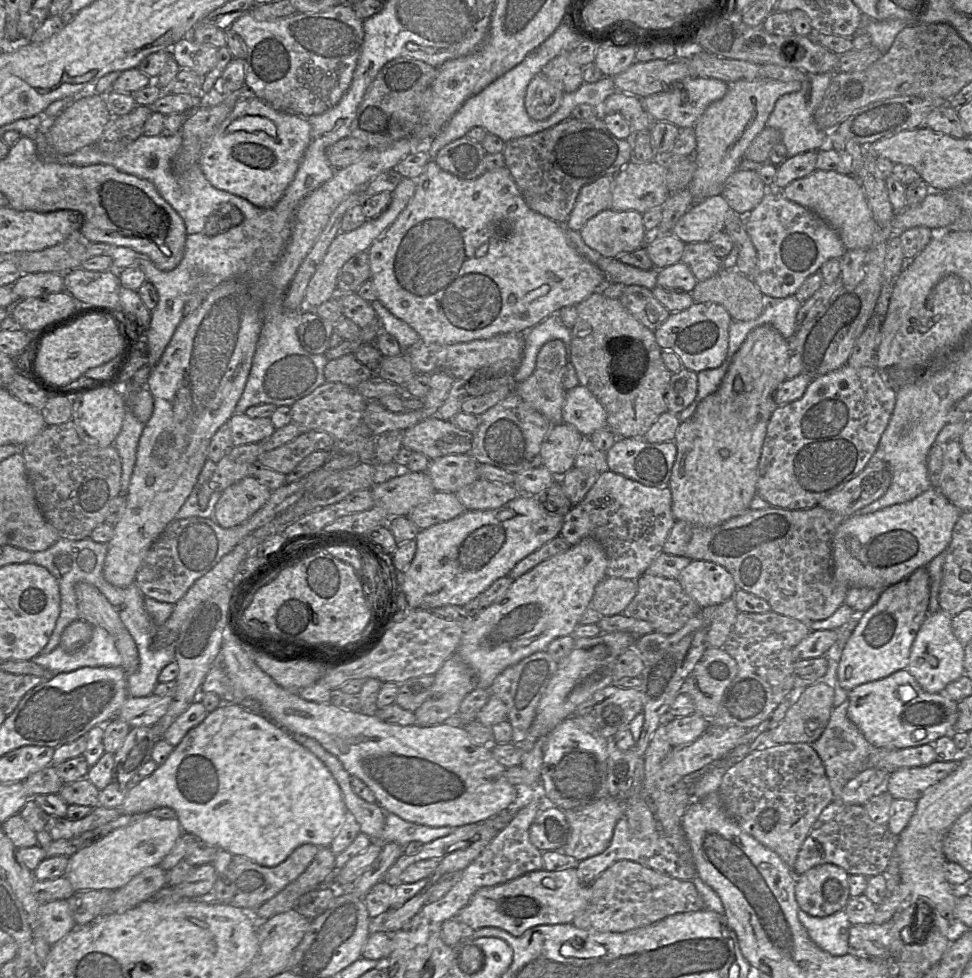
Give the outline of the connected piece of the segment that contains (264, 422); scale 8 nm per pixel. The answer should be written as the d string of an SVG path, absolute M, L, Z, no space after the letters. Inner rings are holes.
M233 414L227 425L231 435L231 446L260 443L275 431L269 418L249 418L244 414Z

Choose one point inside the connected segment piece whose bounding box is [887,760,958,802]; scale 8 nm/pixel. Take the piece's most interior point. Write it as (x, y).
(911, 783)

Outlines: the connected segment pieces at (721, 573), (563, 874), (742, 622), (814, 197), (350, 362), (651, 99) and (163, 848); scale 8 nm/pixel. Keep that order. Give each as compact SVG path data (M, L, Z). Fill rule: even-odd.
M701 559L691 560L677 580L701 608L725 602L738 589L733 576L723 566Z
M574 861L571 866L569 866L566 869L561 869L558 871L547 871L547 870L537 870L525 873L511 881L508 881L506 883L498 884L495 886L487 886L482 887L478 891L474 893L474 895L471 897L469 902L466 906L464 906L460 912L457 915L457 918L463 922L469 925L474 930L477 930L479 928L483 927L495 927L502 929L504 931L509 932L513 936L521 936L526 930L538 926L538 925L552 925L552 924L565 924L565 923L571 923L572 920L575 918L576 915L578 915L580 912L582 912L587 905L589 904L591 900L591 887L589 885L584 885L580 882L577 874L576 864L579 861Z
M769 611L766 613L747 613L739 612L735 621L735 624L723 646L723 649L737 662L738 664L738 673L735 678L732 680L728 688L726 689L722 701L719 705L718 712L714 718L707 718L710 723L710 729L725 729L731 726L742 727L745 729L750 729L755 726L758 726L760 723L765 721L769 716L774 712L774 710L790 695L794 689L794 664L796 659L794 658L794 648L811 632L810 627L801 622L798 619L778 614L774 611Z
M816 169L811 174L789 183L782 189L782 194L786 199L814 211L823 218L839 234L846 250L868 250L874 243L882 241L882 230L873 219L859 179L853 175L841 174L834 170Z
M353 354L329 360L324 368L326 382L342 383L351 388L372 377L374 373Z
M690 77L682 80L675 87L642 98L645 111L654 121L665 121L680 128L692 128L706 108L722 99L728 90L728 83L709 77Z
M152 813L139 816L127 826L115 829L69 857L65 877L75 892L115 891L146 868L158 866L172 851L183 830L177 818L158 818Z

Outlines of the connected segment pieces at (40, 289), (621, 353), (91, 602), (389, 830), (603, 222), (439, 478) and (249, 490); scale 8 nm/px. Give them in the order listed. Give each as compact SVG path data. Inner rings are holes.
M51 272L23 274L11 288L19 300L62 292L65 290L64 274Z
M596 291L578 303L577 320L571 328L571 360L575 368L579 384L586 387L602 404L607 415L607 427L616 435L617 438L641 438L650 429L657 418L667 411L666 393L669 387L672 373L665 366L662 359L662 349L657 344L654 331L650 330L639 322L628 310L624 308L619 299L608 298L600 291Z
M80 581L75 585L80 619L91 626L101 626L113 637L122 658L122 668L129 674L139 666L136 644L107 598L92 584Z
M386 813L381 843L395 842L405 846L412 841L429 843L440 837L451 834L457 827L430 827L406 821L393 813Z
M606 209L589 219L580 230L583 242L606 258L644 247L648 233L637 211Z
M451 454L430 460L426 472L436 491L456 493L480 477L478 464L468 454Z
M245 477L220 494L212 519L223 528L237 526L258 511L270 495L271 490L255 477Z

